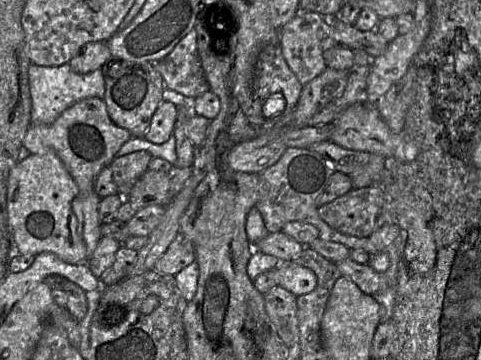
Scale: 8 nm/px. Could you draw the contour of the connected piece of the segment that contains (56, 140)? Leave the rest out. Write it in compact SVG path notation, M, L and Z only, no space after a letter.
M89 97L64 110L51 124L30 124L22 145L32 154L54 151L76 182L78 195L86 198L94 190L98 174L110 165L119 149L131 137L129 130L111 120L103 98Z

